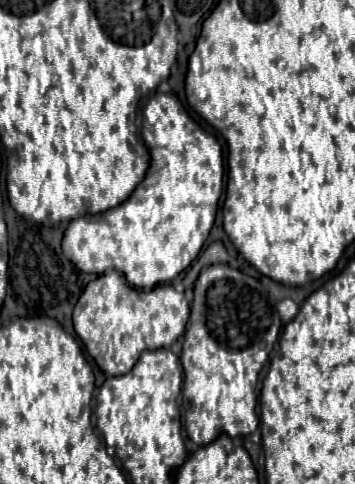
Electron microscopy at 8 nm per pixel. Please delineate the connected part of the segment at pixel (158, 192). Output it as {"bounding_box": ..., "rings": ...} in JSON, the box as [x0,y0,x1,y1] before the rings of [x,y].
{"bounding_box":[63,94,223,290],"rings":[[[153,94],[143,108],[141,138],[151,152],[151,168],[145,180],[135,188],[129,200],[113,210],[97,216],[81,216],[69,222],[63,236],[63,254],[83,272],[103,274],[115,268],[125,274],[127,282],[139,290],[171,282],[199,256],[209,230],[215,222],[215,212],[223,192],[223,148],[219,140],[205,132],[179,104],[175,94]]]}

